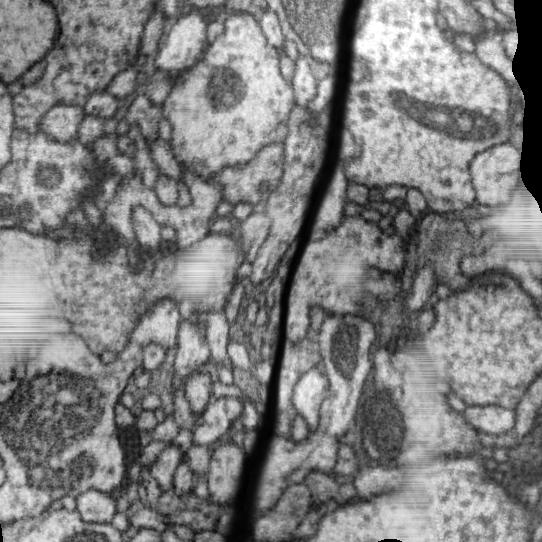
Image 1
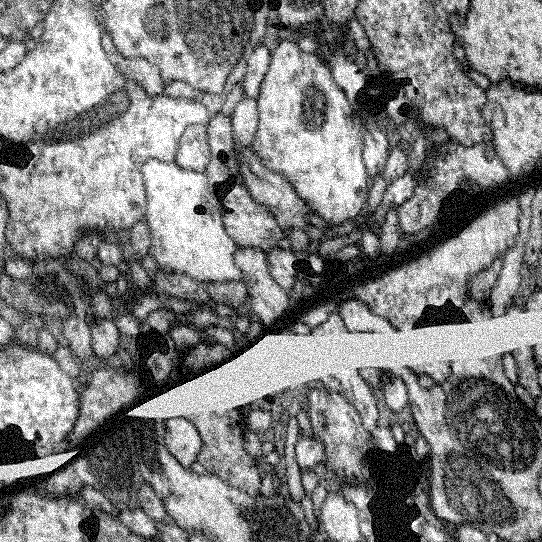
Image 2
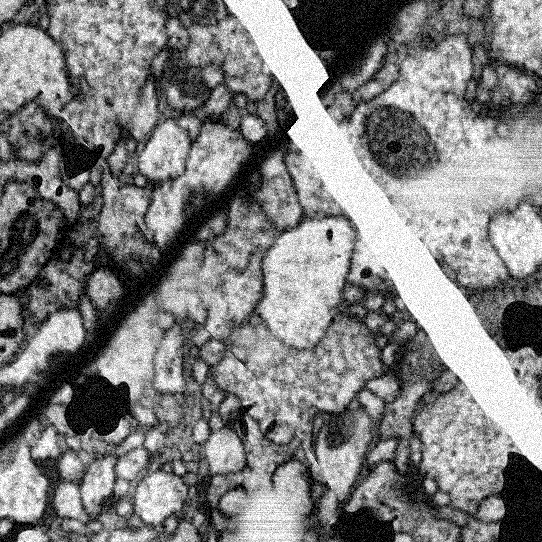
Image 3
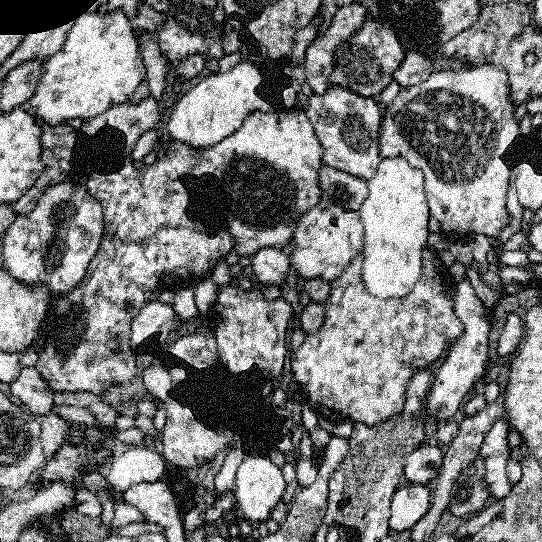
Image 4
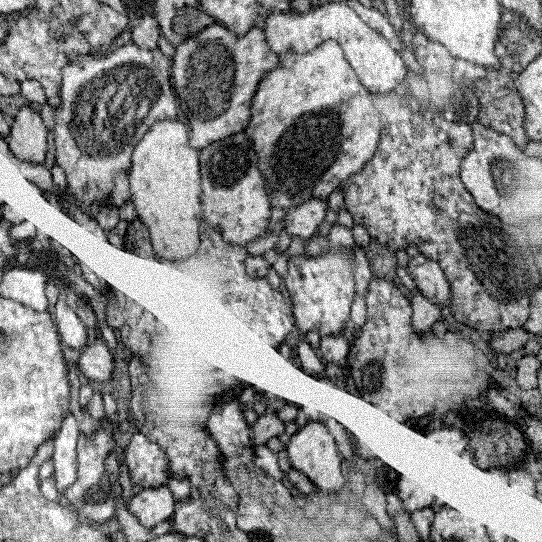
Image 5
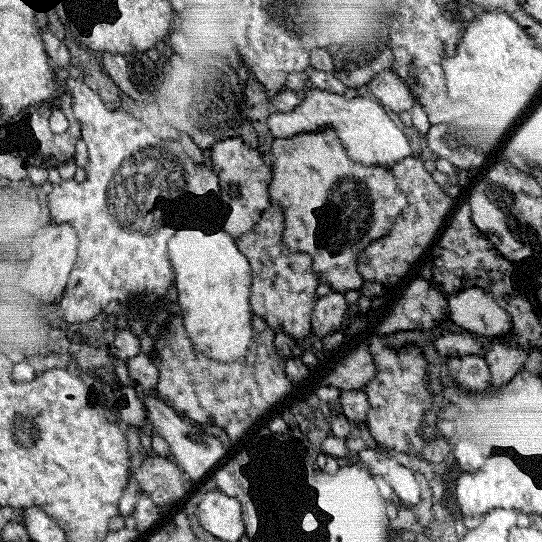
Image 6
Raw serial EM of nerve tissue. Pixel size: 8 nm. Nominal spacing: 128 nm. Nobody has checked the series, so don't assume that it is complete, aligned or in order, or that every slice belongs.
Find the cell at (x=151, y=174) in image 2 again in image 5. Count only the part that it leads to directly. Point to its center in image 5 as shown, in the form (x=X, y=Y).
(x=163, y=179)

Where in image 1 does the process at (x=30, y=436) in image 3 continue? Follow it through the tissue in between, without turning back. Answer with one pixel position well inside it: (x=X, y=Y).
(x=123, y=420)

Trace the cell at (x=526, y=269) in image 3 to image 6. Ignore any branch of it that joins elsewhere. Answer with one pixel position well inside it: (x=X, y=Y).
(x=55, y=245)

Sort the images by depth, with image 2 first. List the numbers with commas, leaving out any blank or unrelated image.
2, 1, 3, 6, 4, 5

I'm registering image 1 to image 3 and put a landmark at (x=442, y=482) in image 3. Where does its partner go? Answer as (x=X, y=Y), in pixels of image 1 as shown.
(x=452, y=385)

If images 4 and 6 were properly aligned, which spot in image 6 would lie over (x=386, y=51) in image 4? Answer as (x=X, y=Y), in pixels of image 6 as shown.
(x=176, y=93)

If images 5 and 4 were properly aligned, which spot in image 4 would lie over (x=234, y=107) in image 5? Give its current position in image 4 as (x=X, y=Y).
(x=334, y=146)

